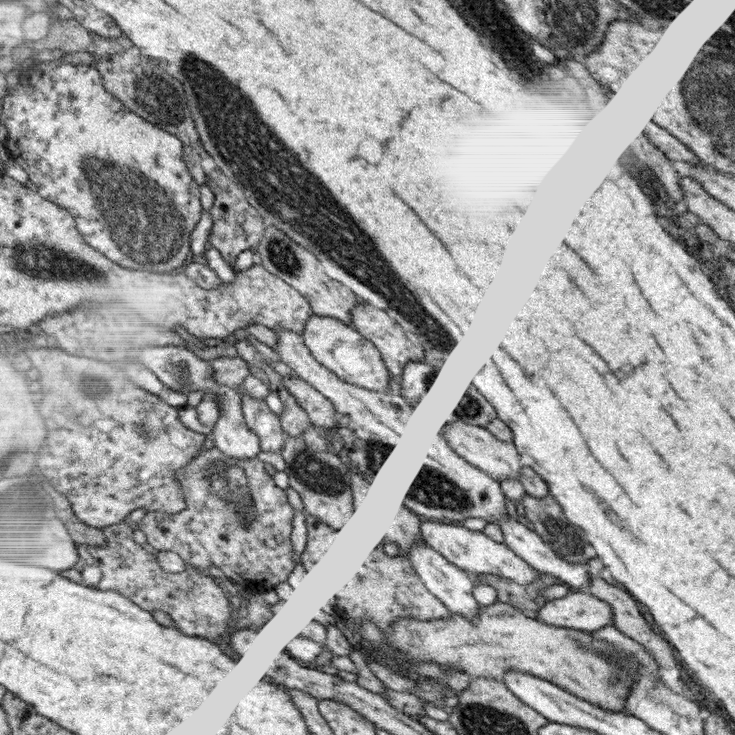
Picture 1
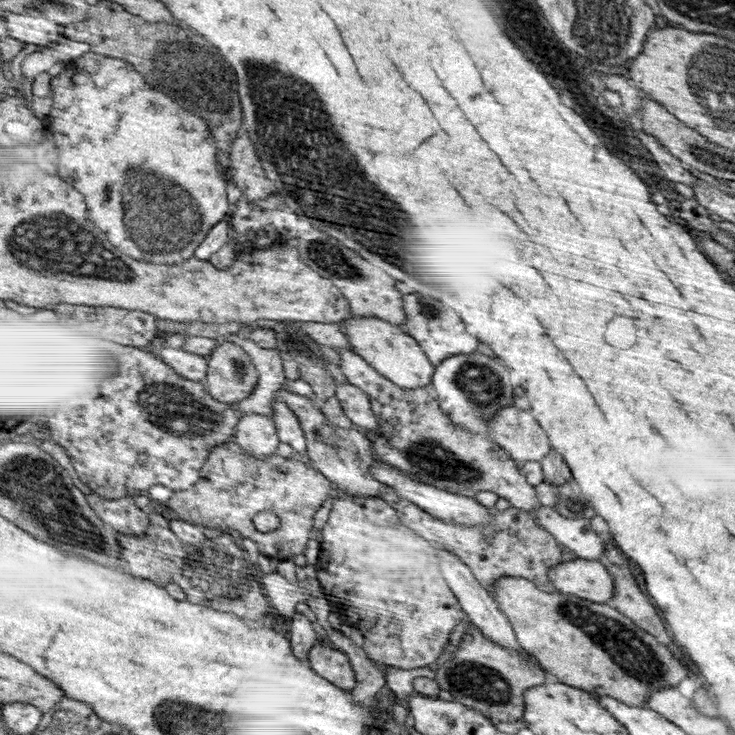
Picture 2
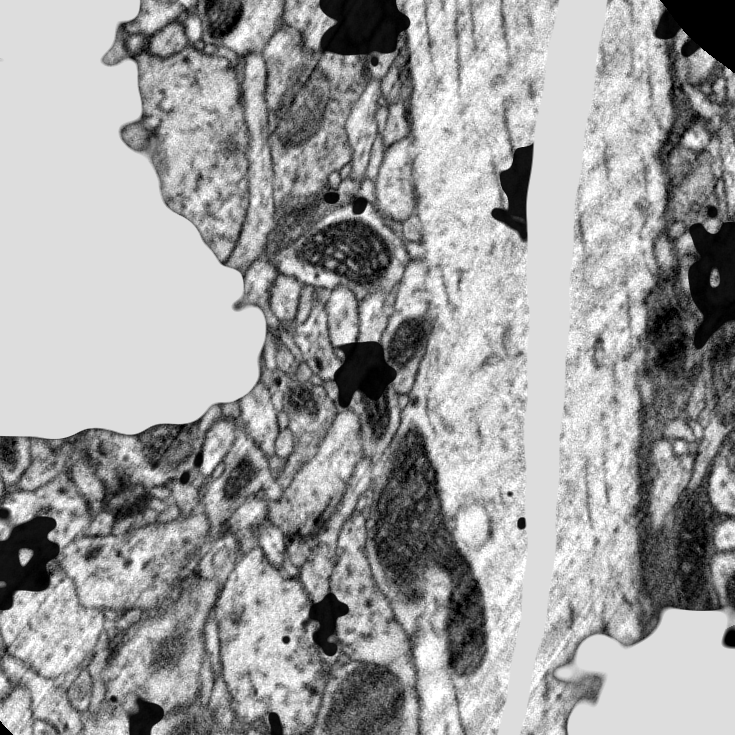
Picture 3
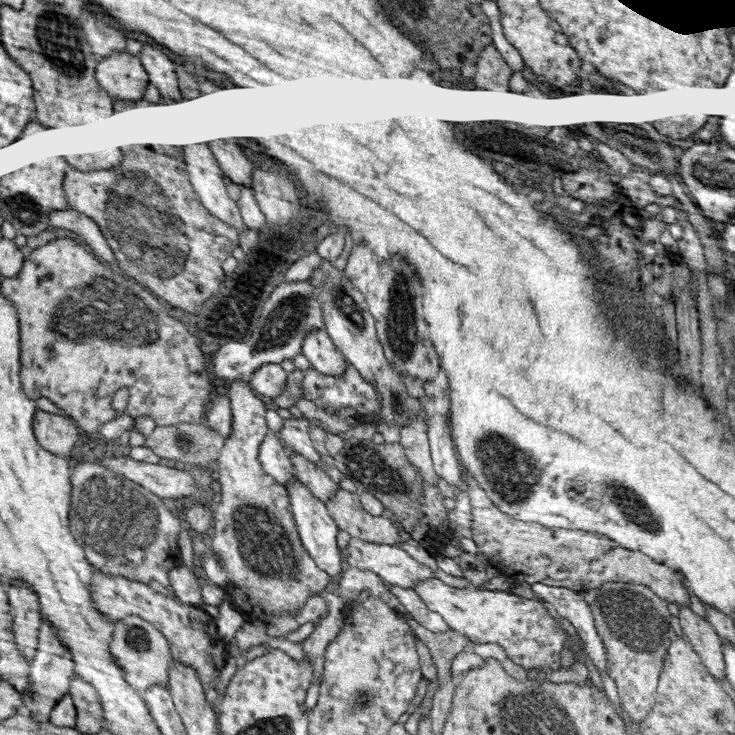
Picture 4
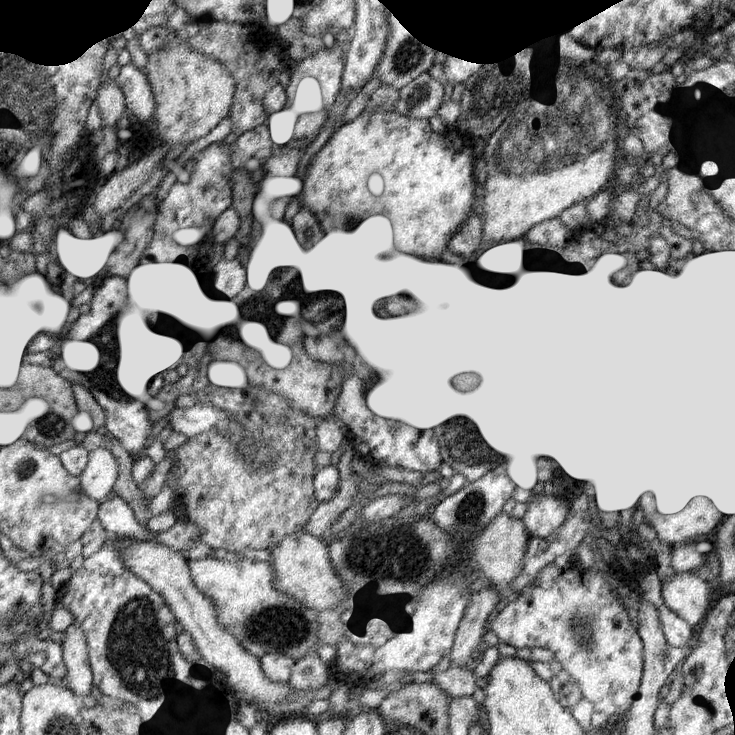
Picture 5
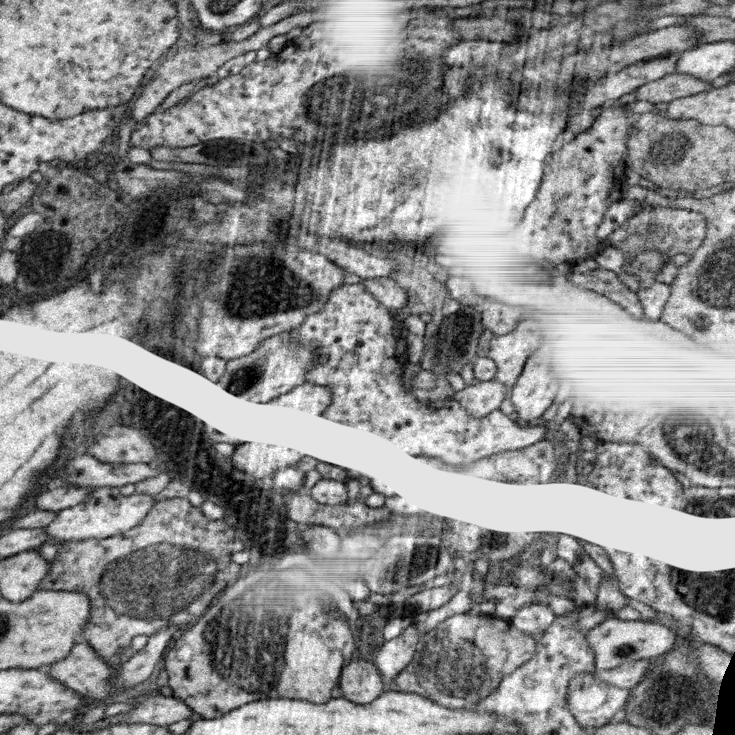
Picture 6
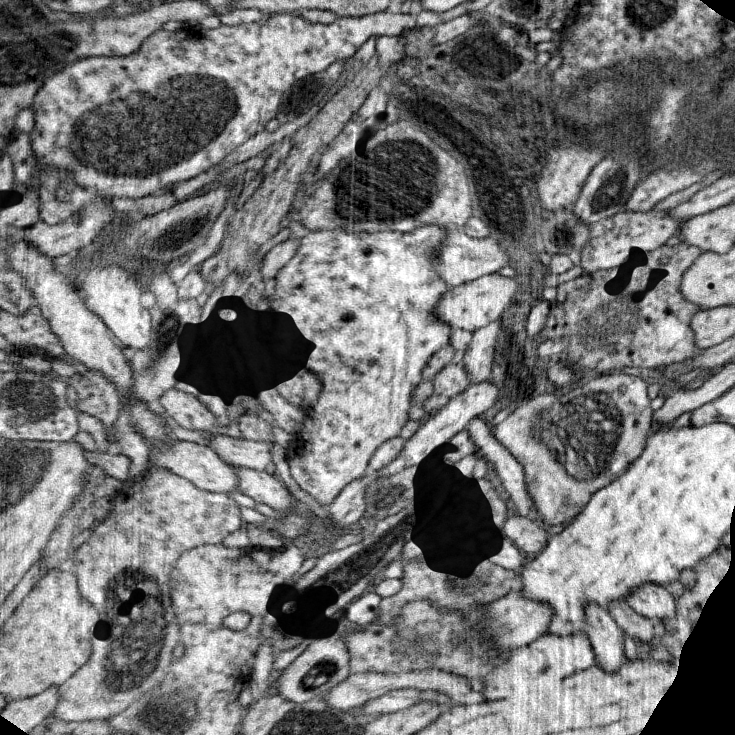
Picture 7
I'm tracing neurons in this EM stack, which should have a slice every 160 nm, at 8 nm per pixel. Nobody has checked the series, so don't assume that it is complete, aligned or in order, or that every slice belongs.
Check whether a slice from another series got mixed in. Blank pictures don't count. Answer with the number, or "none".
5

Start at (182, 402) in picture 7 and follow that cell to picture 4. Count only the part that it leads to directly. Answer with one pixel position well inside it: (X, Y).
(347, 513)

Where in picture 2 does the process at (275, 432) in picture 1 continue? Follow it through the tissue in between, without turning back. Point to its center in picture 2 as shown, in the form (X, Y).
(291, 432)

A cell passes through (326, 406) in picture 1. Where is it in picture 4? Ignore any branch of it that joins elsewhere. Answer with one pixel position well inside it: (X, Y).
(268, 380)

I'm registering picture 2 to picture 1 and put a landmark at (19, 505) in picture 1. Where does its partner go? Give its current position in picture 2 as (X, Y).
(33, 472)

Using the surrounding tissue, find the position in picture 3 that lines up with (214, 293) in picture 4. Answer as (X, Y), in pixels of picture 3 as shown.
(301, 182)

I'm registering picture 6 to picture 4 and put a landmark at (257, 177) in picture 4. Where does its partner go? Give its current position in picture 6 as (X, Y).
(126, 462)

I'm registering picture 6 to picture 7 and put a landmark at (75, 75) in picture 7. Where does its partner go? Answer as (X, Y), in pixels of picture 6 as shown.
(410, 11)

